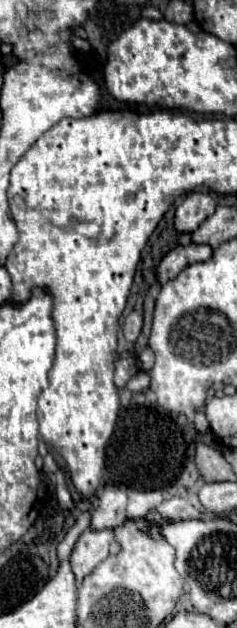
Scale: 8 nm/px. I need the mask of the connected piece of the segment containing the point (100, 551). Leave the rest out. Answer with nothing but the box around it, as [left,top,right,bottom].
[69,530,113,586]

